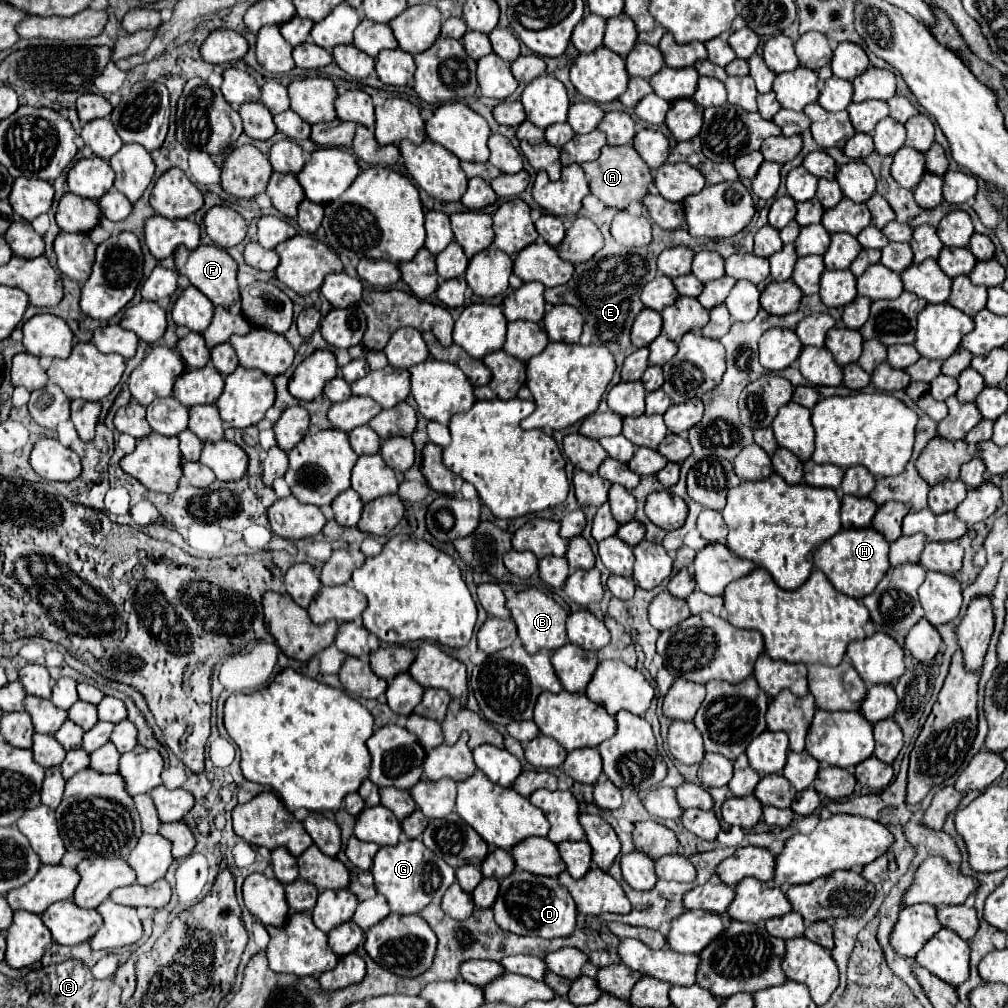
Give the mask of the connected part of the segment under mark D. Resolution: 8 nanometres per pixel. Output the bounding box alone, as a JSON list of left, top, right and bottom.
[492,872,576,938]

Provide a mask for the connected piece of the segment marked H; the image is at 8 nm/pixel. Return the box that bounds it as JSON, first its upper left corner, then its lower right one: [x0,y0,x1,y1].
[814,528,890,600]

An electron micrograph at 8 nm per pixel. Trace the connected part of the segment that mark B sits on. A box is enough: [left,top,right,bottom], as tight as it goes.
[506,588,568,654]

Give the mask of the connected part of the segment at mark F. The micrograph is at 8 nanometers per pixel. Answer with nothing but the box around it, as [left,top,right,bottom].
[174,244,240,308]

